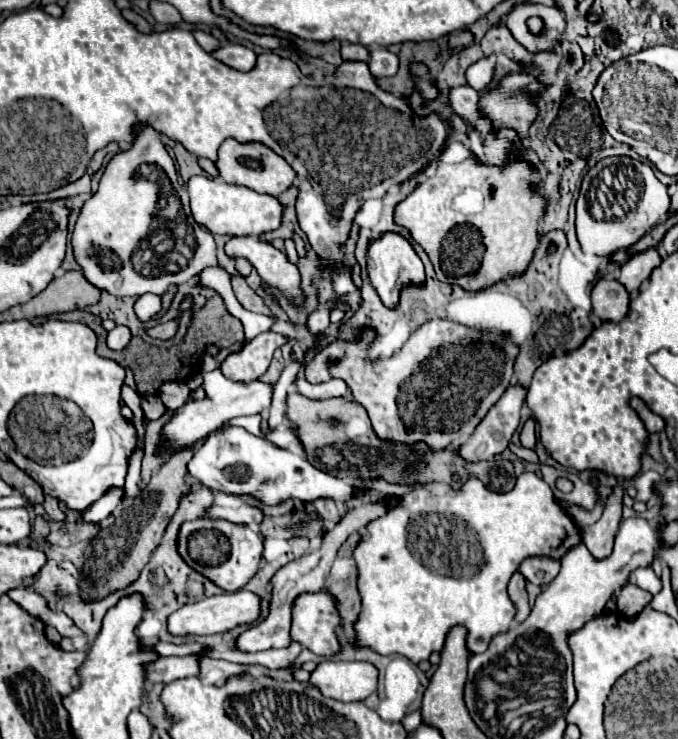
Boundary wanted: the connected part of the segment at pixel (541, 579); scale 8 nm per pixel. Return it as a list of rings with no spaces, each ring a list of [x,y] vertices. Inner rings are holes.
[[[530,556],[520,564],[518,570],[524,574],[526,580],[544,586],[552,582],[560,572],[560,560],[554,560],[548,556]]]

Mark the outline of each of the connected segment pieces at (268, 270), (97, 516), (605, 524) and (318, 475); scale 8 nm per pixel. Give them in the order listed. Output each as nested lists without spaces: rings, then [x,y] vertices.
[[[232,236],[224,246],[226,256],[246,258],[272,288],[280,290],[296,306],[302,306],[300,272],[288,262],[286,254],[258,236]]]
[[[124,488],[108,490],[108,494],[104,494],[92,506],[88,506],[88,510],[82,512],[82,520],[84,522],[92,522],[92,524],[102,522],[108,514],[112,514],[112,510],[122,502],[122,498],[124,498]]]
[[[616,484],[612,488],[612,494],[606,500],[602,518],[582,530],[582,542],[588,546],[588,550],[592,552],[594,558],[606,558],[612,552],[614,536],[618,532],[620,518],[622,518],[624,494],[626,494],[626,488],[622,484]]]
[[[220,426],[214,430],[194,452],[188,462],[188,472],[192,478],[202,482],[206,488],[224,494],[250,494],[262,504],[276,506],[286,500],[312,502],[316,498],[334,498],[342,502],[348,510],[354,506],[354,484],[352,480],[334,478],[316,470],[302,454],[278,448],[262,436],[254,436],[244,428]]]

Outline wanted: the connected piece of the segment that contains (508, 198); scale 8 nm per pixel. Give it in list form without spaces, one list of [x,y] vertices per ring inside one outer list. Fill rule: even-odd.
[[[468,151],[467,155],[448,163],[438,159],[438,170],[432,178],[424,180],[412,194],[396,204],[394,222],[406,228],[414,242],[418,242],[434,264],[436,278],[452,286],[460,286],[470,292],[484,290],[502,282],[504,278],[514,278],[524,274],[528,268],[540,236],[540,218],[546,212],[544,196],[544,176],[542,164],[532,166],[530,162],[518,160],[510,154],[504,166],[490,166],[480,162]]]

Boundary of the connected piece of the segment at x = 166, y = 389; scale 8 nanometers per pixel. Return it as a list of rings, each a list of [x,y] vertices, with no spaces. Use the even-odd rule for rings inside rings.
[[[168,382],[160,388],[160,400],[168,410],[178,410],[190,396],[190,388],[184,382]]]

